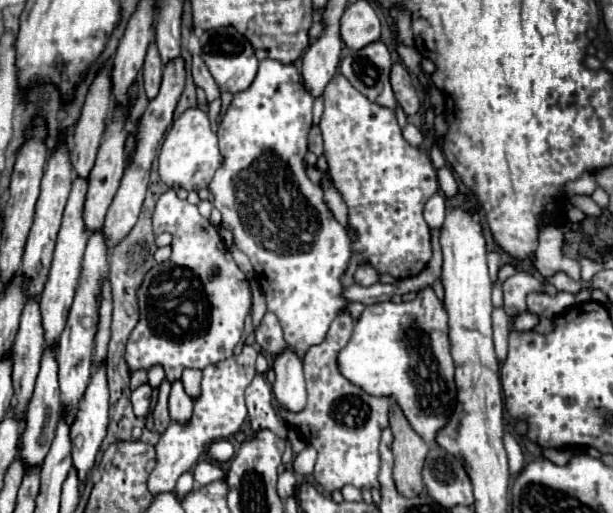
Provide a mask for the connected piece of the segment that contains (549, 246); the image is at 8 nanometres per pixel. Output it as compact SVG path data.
M547 227L541 231L541 243L537 249L537 257L533 261L533 269L537 269L543 277L553 277L555 273L567 273L573 281L581 281L579 263L563 253L563 233L557 227Z

